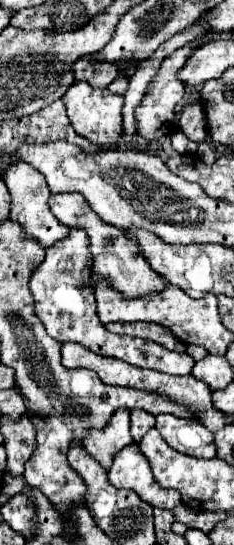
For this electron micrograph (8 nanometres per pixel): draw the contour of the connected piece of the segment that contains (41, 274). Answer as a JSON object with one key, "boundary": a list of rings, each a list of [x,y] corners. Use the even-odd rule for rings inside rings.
{"boundary":[[[71,229],[69,235],[63,239],[63,241],[57,241],[55,245],[51,245],[47,249],[47,259],[35,269],[33,277],[31,277],[31,293],[35,297],[35,313],[37,317],[41,319],[41,323],[45,325],[47,333],[57,339],[59,343],[65,343],[65,341],[73,341],[73,343],[81,343],[85,345],[89,351],[97,353],[97,355],[105,355],[105,357],[113,357],[113,359],[121,359],[129,365],[135,365],[135,367],[145,367],[145,369],[155,369],[155,371],[161,371],[161,373],[169,373],[169,375],[189,375],[195,361],[187,355],[187,353],[175,353],[175,351],[169,351],[157,343],[151,343],[151,341],[143,341],[139,337],[129,337],[129,335],[115,335],[115,333],[109,333],[99,317],[97,317],[97,311],[95,311],[95,303],[85,303],[85,309],[81,313],[77,313],[77,309],[73,309],[73,305],[69,307],[69,303],[65,301],[63,305],[63,291],[61,291],[61,283],[73,283],[77,287],[77,283],[83,283],[87,281],[87,275],[89,275],[89,259],[91,259],[91,253],[89,253],[89,241],[87,241],[87,235],[81,231],[81,229]],[[73,245],[81,245],[81,273],[79,273],[79,263],[75,267],[75,253],[73,253]]]}

